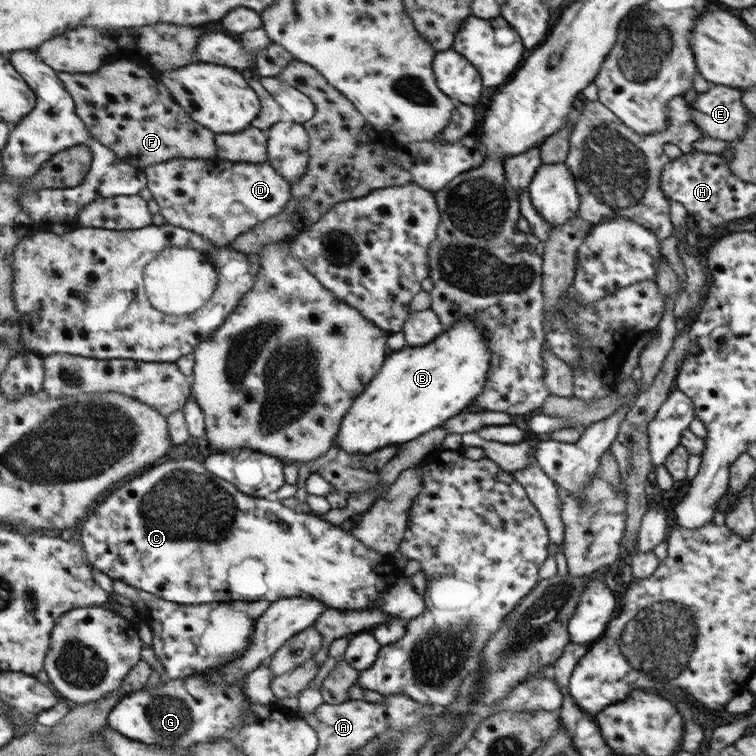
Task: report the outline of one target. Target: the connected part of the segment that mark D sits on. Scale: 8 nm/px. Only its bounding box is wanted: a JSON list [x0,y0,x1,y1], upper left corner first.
[146,156,291,248]

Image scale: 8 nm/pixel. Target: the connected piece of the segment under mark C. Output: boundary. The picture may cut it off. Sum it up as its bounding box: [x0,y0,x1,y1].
[80,458,406,611]

